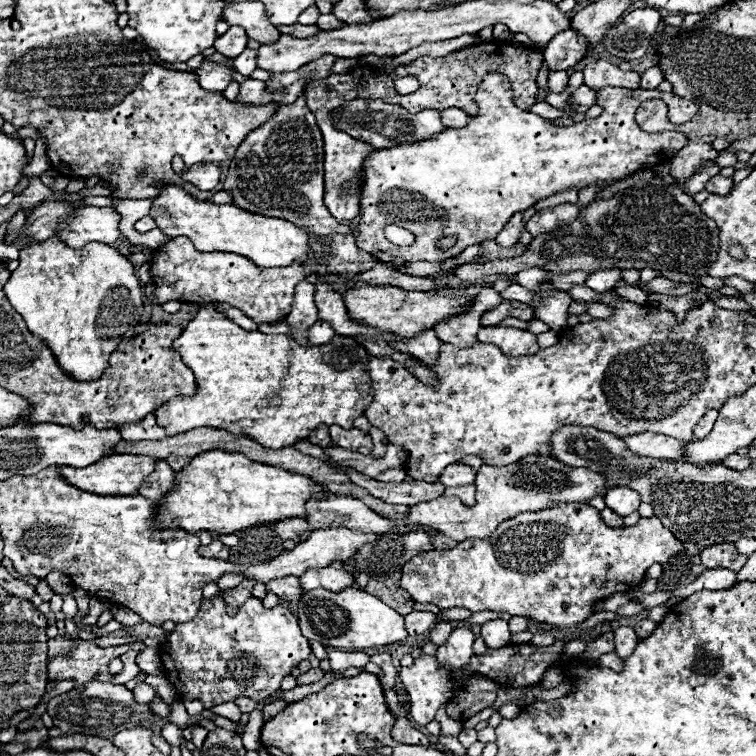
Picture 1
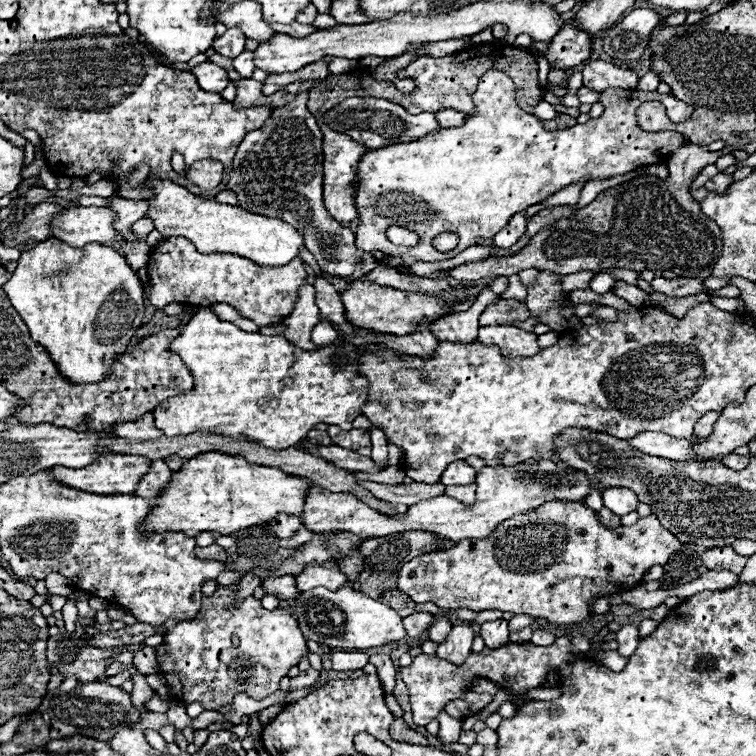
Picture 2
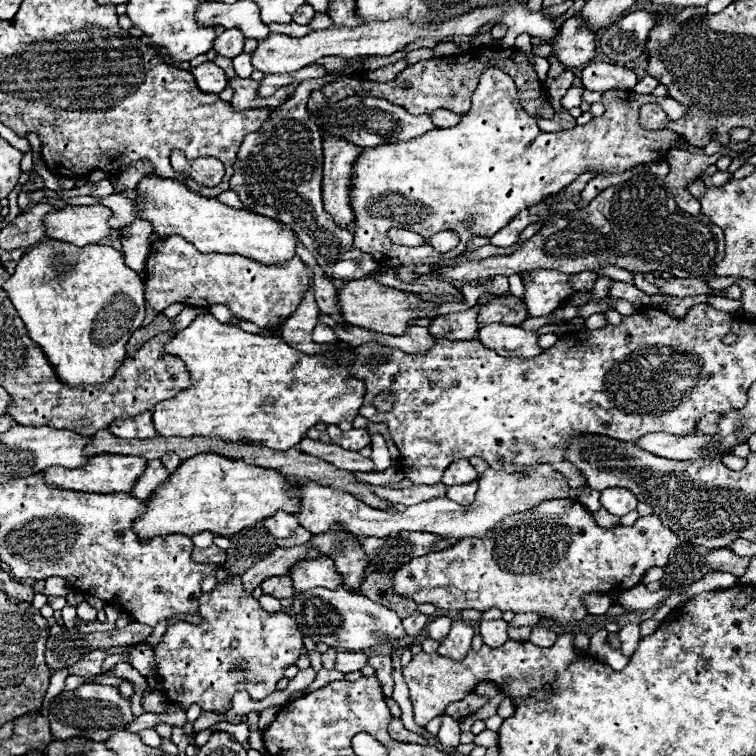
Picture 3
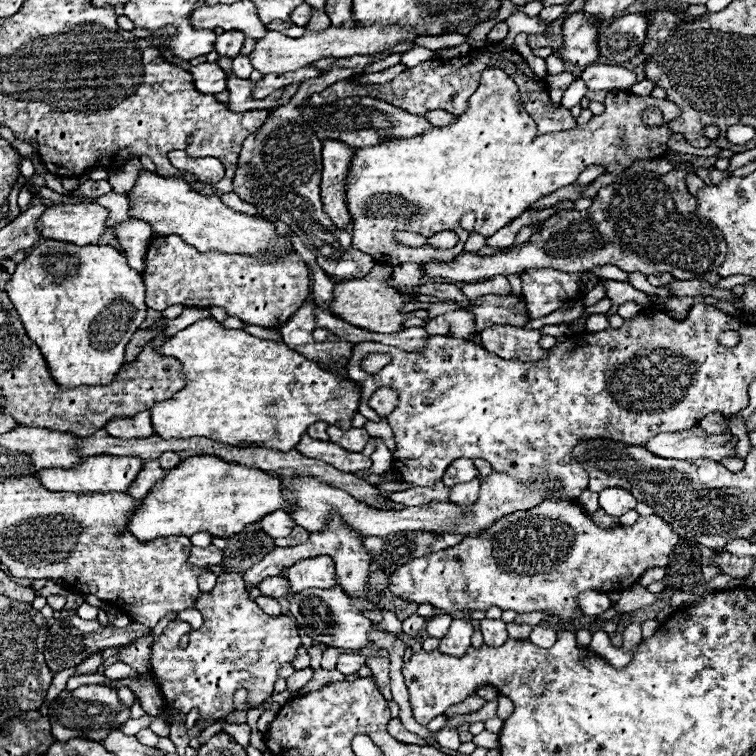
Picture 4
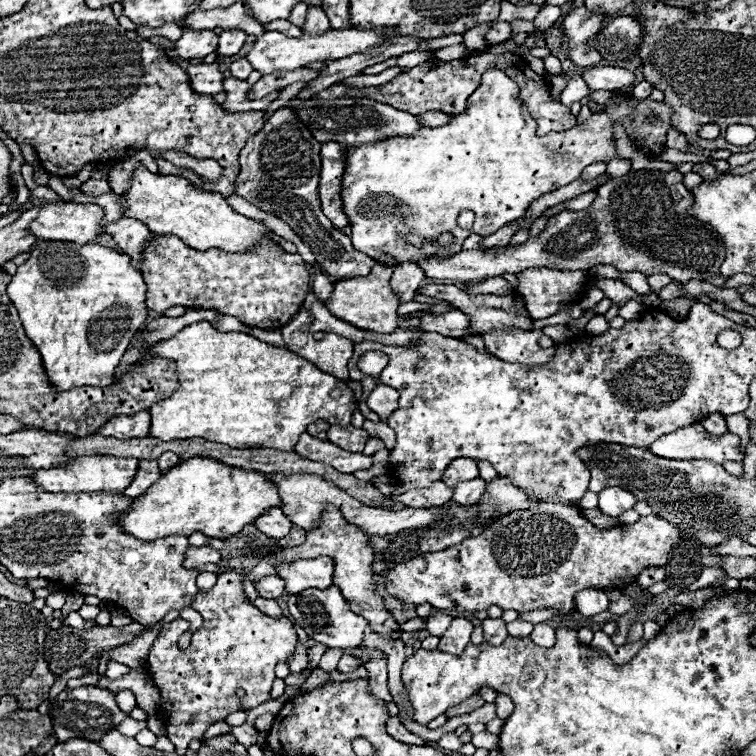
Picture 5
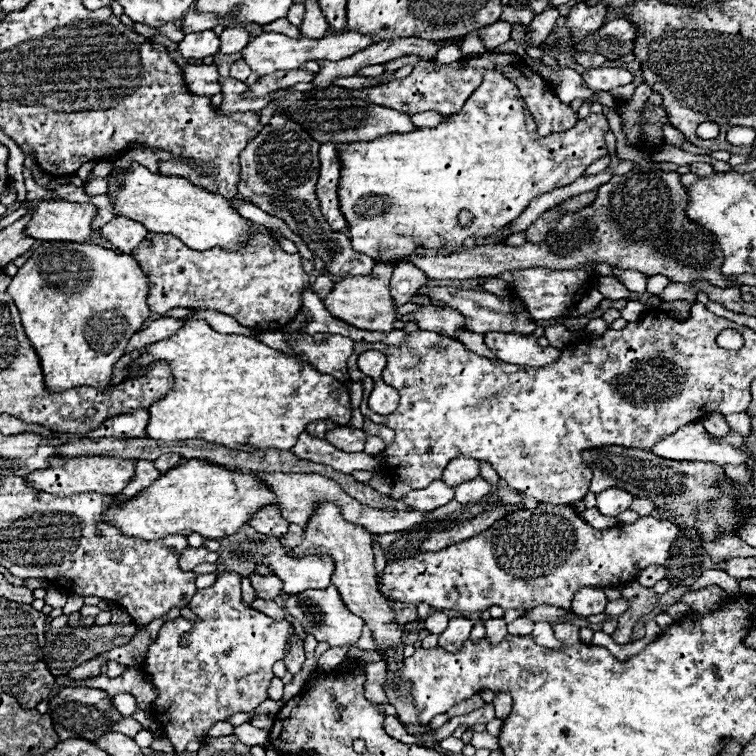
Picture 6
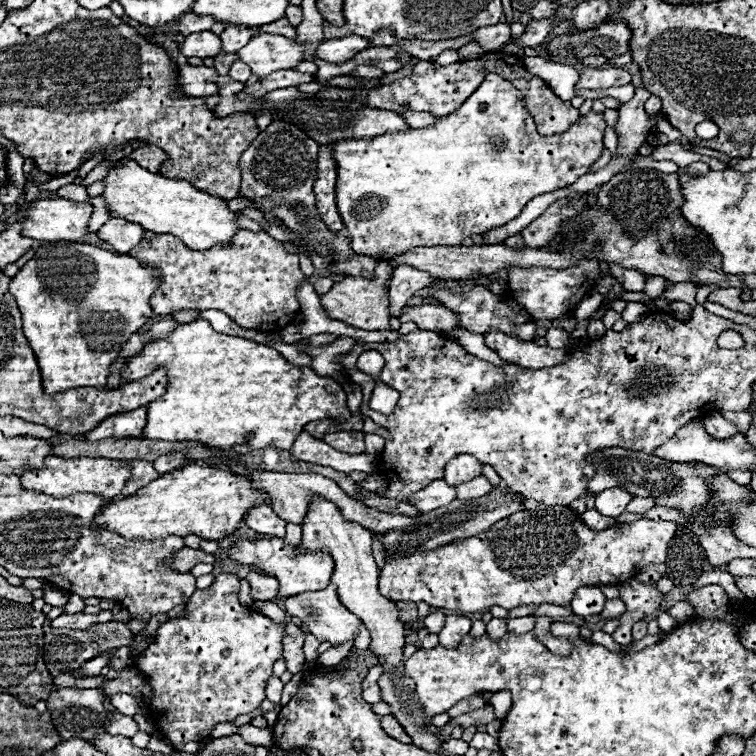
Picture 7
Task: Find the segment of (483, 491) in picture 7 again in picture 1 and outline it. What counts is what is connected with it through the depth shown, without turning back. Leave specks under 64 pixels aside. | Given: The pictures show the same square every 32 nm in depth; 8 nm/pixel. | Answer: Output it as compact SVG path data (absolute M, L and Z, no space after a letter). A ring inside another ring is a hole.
M474 484L470 486L456 486L456 488L446 488L444 496L456 496L462 500L464 506L474 506L476 498L474 498Z

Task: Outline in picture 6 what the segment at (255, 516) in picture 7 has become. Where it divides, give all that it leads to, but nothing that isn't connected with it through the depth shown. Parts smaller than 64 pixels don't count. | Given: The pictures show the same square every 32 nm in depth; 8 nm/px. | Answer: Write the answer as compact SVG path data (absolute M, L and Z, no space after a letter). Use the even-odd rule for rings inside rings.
M268 506L262 510L262 514L256 514L256 518L252 518L250 526L254 526L260 534L266 536L274 536L274 538L284 538L288 534L288 520L280 516L280 512L274 506Z

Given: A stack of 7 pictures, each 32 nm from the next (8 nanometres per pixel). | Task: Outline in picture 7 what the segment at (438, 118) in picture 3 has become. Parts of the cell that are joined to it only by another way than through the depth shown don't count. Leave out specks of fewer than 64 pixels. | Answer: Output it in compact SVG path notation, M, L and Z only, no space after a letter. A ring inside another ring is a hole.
M404 112L404 118L408 122L408 126L412 128L426 128L438 122L438 116L430 114L430 112Z

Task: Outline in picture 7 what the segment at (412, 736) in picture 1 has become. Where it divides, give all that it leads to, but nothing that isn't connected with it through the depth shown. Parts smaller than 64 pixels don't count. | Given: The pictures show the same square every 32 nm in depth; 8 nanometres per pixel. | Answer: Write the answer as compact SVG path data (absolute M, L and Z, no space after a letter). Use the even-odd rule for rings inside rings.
M384 716L384 718L382 718L382 728L386 730L386 734L390 734L392 738L396 738L396 740L400 740L400 742L404 742L404 744L412 742L412 738L404 732L404 728L398 724L398 720L396 720L394 716Z

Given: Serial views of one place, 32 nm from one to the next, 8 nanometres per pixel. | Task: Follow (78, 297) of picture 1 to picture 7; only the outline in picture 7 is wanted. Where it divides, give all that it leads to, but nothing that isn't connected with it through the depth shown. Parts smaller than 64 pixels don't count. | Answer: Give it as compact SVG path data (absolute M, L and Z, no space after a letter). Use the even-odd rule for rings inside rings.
M46 242L40 246L32 260L28 260L10 282L10 294L22 312L24 334L40 362L44 378L44 390L54 394L56 390L70 390L80 386L104 388L110 364L118 358L122 344L142 328L152 316L148 304L152 290L156 290L152 272L144 268L134 256L116 254L92 244L80 242Z

